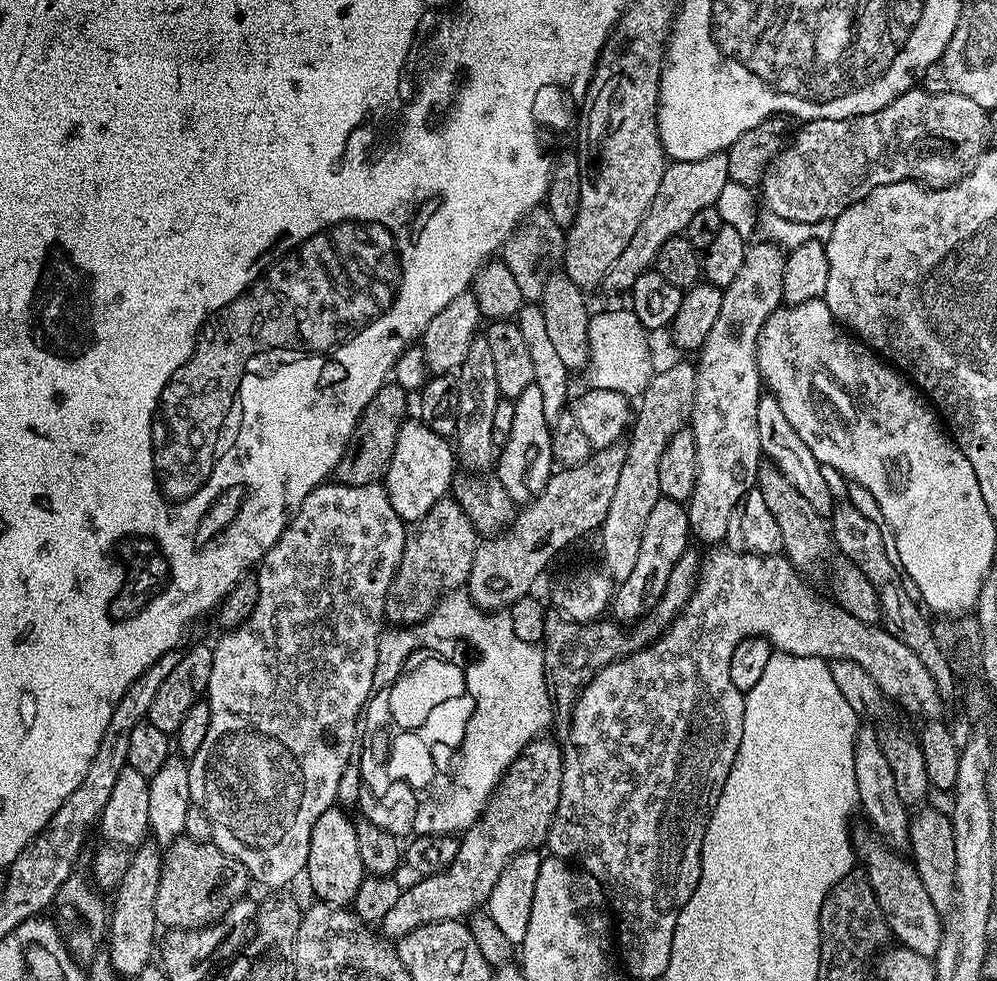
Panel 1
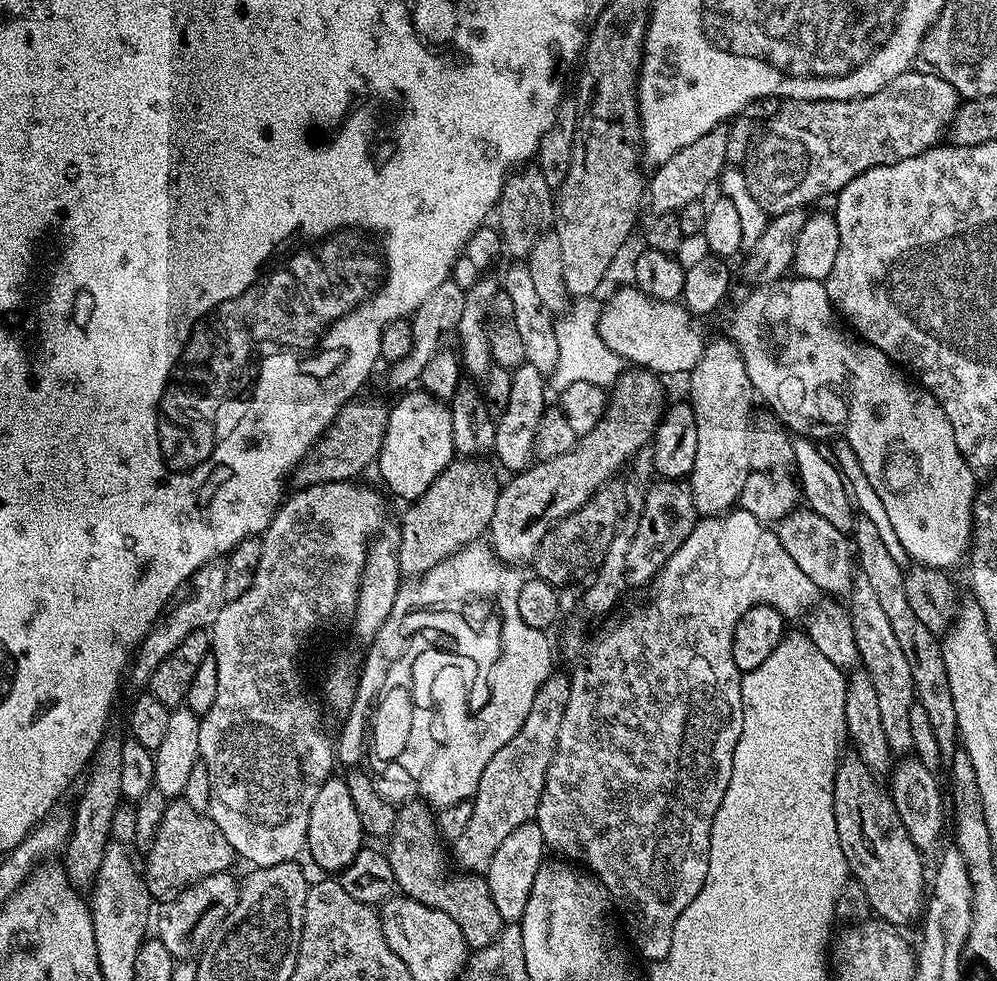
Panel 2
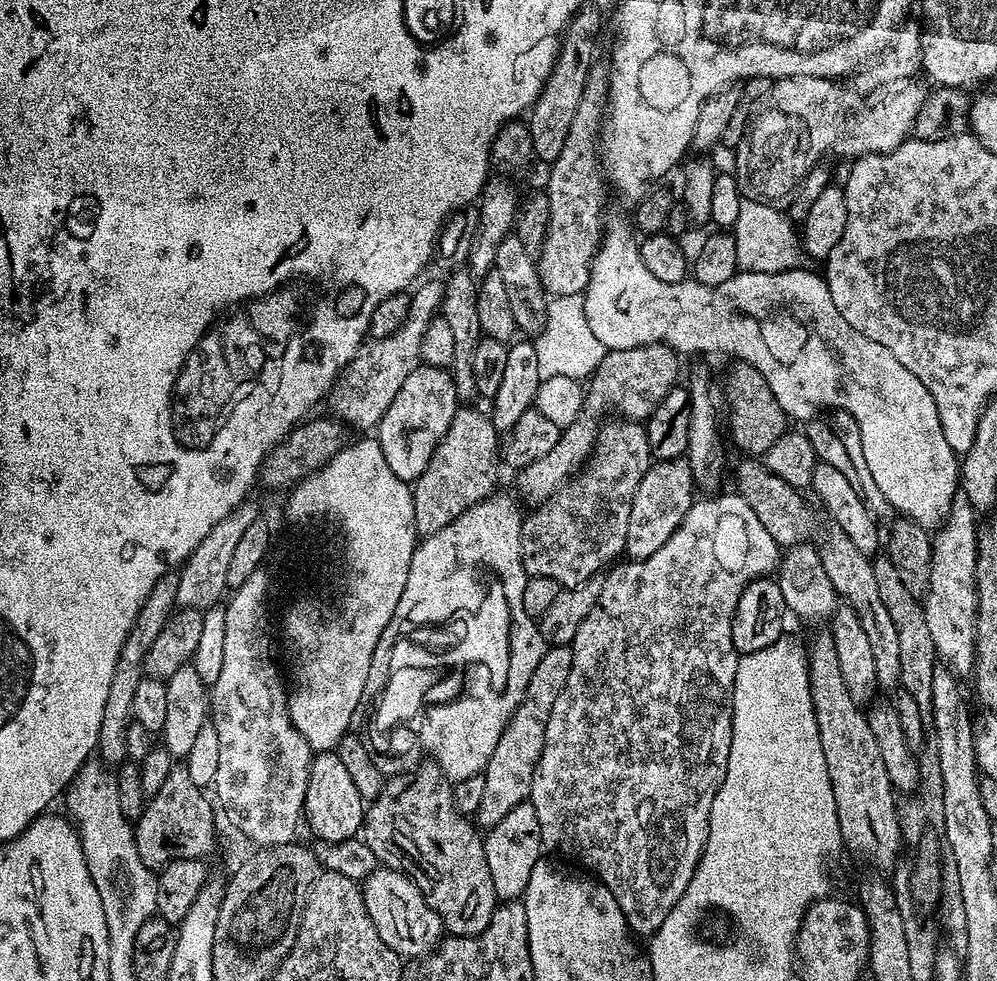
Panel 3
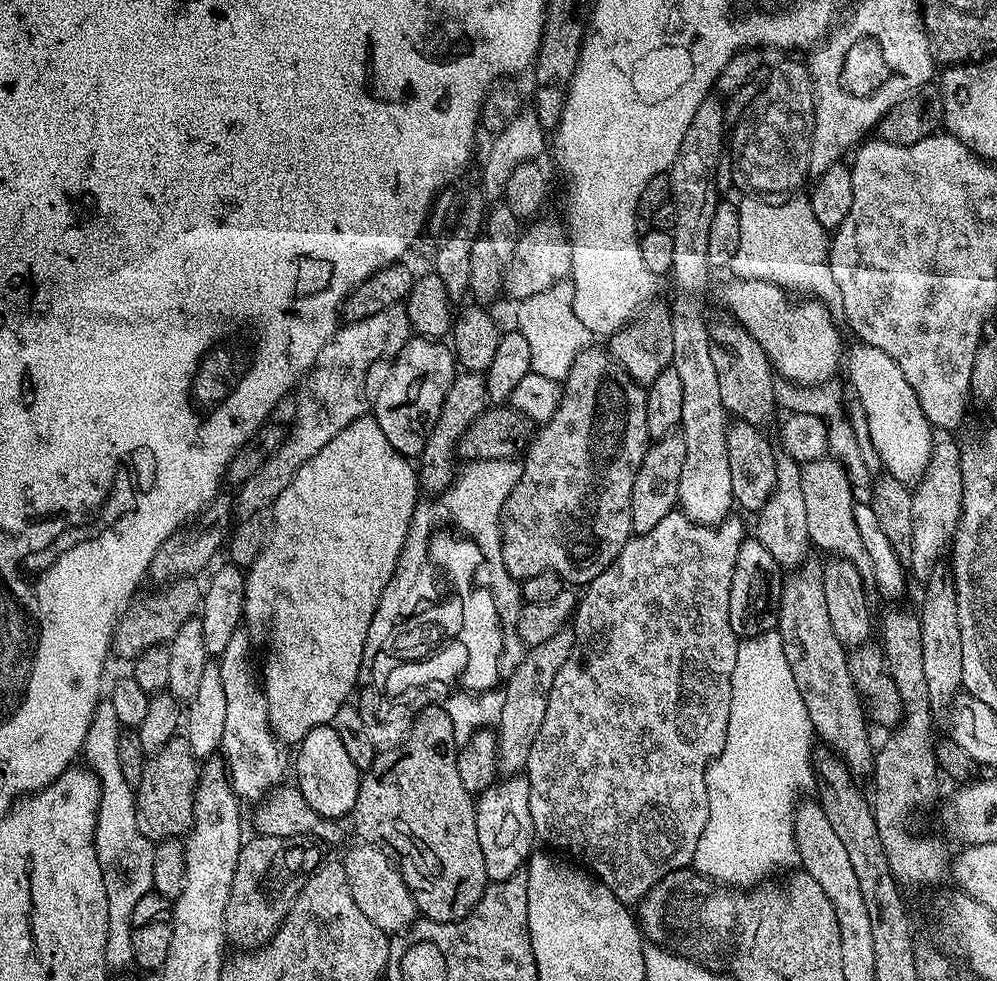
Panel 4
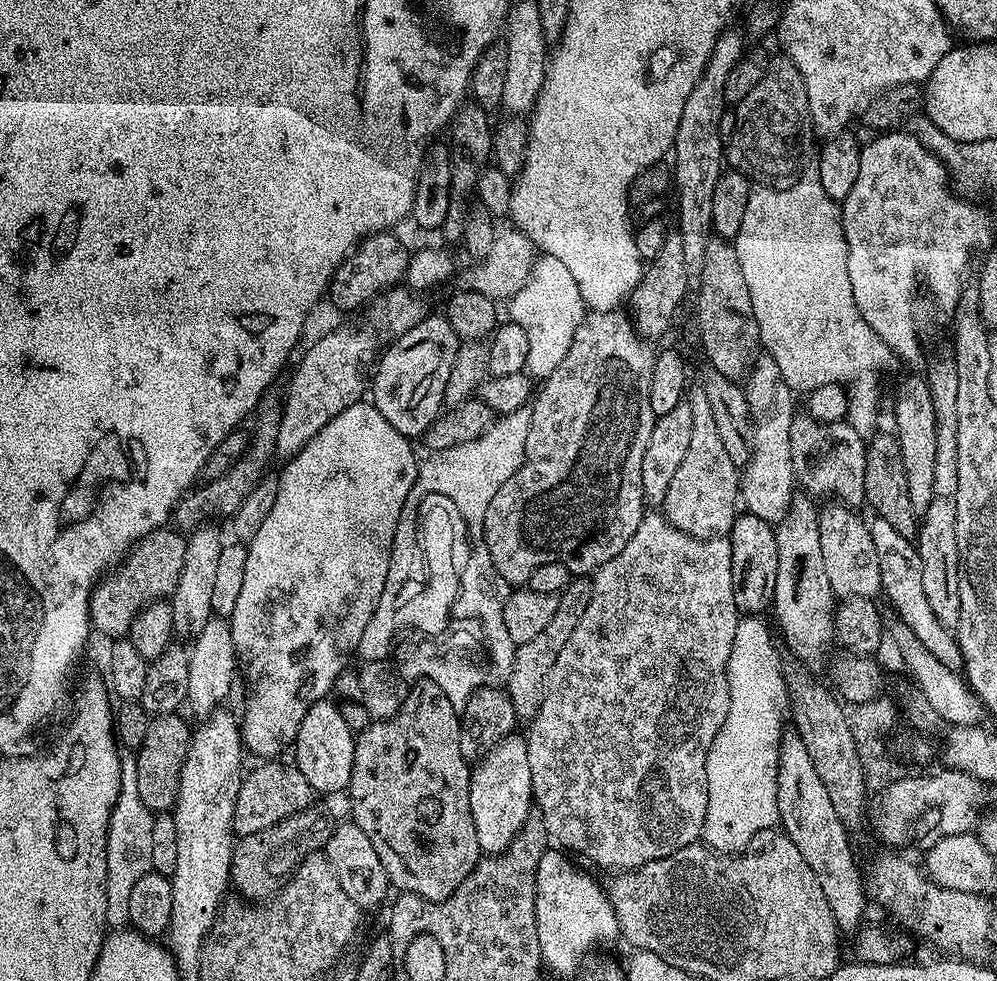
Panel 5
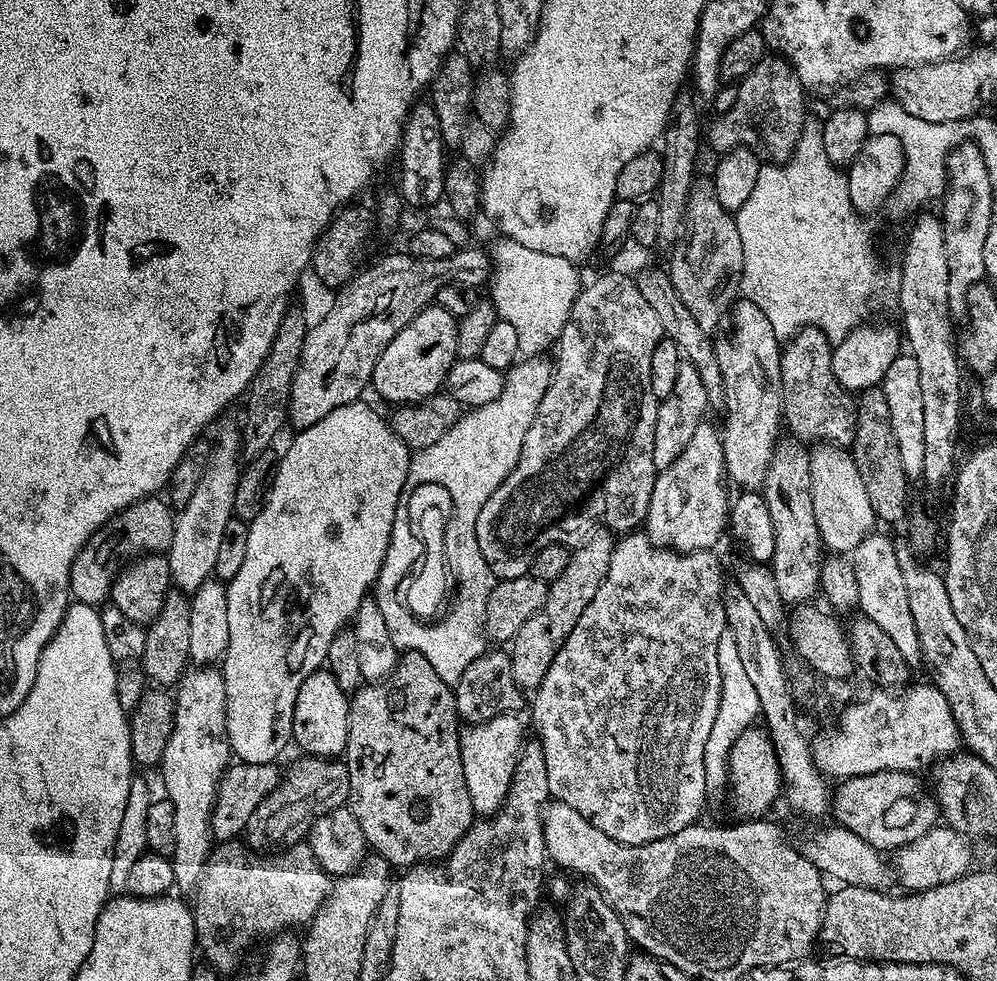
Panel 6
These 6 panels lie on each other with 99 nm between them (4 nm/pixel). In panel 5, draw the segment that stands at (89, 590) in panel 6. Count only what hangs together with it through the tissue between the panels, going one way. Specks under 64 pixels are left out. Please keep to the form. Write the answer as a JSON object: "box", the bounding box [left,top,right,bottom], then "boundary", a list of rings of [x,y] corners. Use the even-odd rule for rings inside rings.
{"box":[88,526,185,638],"boundary":[[[168,526],[155,528],[149,536],[139,541],[129,551],[123,563],[109,571],[93,587],[92,596],[88,599],[88,619],[91,627],[95,631],[97,628],[104,636],[112,636],[111,638],[127,637],[133,620],[145,604],[171,597],[182,573],[185,541],[179,531]]]}

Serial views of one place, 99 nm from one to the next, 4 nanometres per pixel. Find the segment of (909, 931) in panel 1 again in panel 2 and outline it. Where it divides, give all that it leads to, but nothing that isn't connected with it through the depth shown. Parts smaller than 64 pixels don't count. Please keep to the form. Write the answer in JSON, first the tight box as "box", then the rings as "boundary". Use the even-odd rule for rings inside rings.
{"box":[834,754,926,926],"boundary":[[[855,754],[845,755],[840,763],[836,766],[836,773],[834,774],[834,822],[838,826],[838,842],[842,842],[842,854],[846,854],[846,862],[848,863],[848,871],[851,879],[860,883],[860,888],[864,891],[864,896],[868,899],[868,904],[873,908],[875,915],[881,920],[885,920],[888,924],[893,926],[904,926],[900,924],[908,924],[911,920],[919,921],[922,913],[926,907],[926,876],[924,880],[924,860],[920,857],[921,849],[911,841],[910,834],[907,833],[906,826],[903,825],[902,818],[899,817],[895,810],[895,804],[892,801],[889,793],[882,787],[880,789],[881,781],[873,775],[866,764],[859,759]]]}

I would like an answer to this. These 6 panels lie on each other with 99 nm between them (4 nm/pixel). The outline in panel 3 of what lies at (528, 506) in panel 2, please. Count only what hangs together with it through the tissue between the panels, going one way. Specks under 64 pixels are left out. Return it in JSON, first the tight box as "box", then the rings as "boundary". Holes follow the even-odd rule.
{"box":[515,344,682,506],"boundary":[[[664,344],[605,351],[602,362],[587,381],[584,405],[578,418],[569,428],[561,431],[558,443],[554,445],[554,450],[550,450],[550,454],[546,454],[546,458],[530,462],[530,466],[515,473],[515,495],[523,503],[525,500],[528,506],[539,506],[560,491],[587,464],[588,457],[592,455],[592,446],[596,442],[596,433],[600,431],[602,421],[609,414],[619,414],[626,420],[647,421],[648,416],[654,414],[658,402],[662,402],[662,398],[666,398],[666,394],[677,387],[679,380],[676,379],[679,376],[681,379],[682,376],[680,360],[678,353]]]}

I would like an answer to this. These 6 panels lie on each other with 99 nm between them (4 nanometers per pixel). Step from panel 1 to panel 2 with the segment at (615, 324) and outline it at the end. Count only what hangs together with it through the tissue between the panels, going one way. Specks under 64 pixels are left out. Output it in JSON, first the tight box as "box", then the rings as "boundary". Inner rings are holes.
{"box":[550,295,622,394],"boundary":[[[595,295],[581,296],[571,301],[567,312],[559,317],[556,325],[556,333],[558,334],[558,366],[550,373],[550,388],[553,393],[559,394],[566,390],[566,386],[574,386],[574,382],[594,382],[594,386],[607,389],[620,379],[622,371],[622,361],[618,354],[614,354],[614,350],[610,350],[610,346],[606,346],[606,342],[602,342],[602,334],[598,330],[598,322],[600,321],[601,301],[596,301]]]}

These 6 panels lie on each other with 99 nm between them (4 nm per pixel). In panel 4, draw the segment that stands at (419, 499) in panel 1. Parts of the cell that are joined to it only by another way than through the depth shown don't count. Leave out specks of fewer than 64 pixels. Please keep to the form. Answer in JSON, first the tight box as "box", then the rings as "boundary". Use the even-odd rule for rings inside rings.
{"box":[374,338,457,458],"boundary":[[[423,338],[408,341],[392,363],[390,374],[374,401],[378,426],[382,426],[382,434],[386,434],[394,450],[409,458],[419,457],[430,430],[434,430],[434,422],[438,422],[438,414],[442,414],[446,390],[450,390],[450,382],[454,382],[457,374],[456,357],[447,343]]]}

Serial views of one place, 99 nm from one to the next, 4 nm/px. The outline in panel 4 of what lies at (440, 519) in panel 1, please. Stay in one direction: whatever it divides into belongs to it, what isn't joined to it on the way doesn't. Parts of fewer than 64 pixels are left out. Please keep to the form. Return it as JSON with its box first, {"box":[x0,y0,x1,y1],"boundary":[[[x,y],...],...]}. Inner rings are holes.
{"box":[418,371,490,494],"boundary":[[[461,371],[450,382],[450,390],[446,390],[446,398],[442,402],[442,414],[438,414],[438,422],[434,422],[434,430],[430,430],[426,446],[418,457],[418,484],[428,494],[445,492],[452,485],[458,472],[458,455],[456,444],[466,434],[466,430],[482,413],[490,407],[486,378],[483,372]]]}

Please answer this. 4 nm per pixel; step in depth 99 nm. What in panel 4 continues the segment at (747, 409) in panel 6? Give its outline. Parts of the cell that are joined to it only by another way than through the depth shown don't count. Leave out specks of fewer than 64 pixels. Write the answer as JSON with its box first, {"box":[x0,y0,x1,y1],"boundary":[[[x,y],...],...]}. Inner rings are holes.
{"box":[754,455,810,570],"boundary":[[[781,455],[776,461],[776,485],[770,498],[758,513],[760,521],[756,524],[754,536],[762,546],[769,550],[781,569],[795,570],[805,563],[804,556],[810,549],[808,531],[806,530],[806,502],[802,498],[801,465],[789,456]]]}

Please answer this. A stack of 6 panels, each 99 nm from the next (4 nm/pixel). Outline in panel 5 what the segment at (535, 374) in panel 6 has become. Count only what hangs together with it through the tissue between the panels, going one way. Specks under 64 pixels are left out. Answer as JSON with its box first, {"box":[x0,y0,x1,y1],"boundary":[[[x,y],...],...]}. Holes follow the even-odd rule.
{"box":[358,407,533,672],"boundary":[[[527,407],[505,412],[493,419],[492,425],[477,440],[433,452],[425,464],[423,461],[417,467],[416,481],[414,486],[410,486],[410,494],[406,494],[406,502],[398,518],[386,586],[382,586],[382,598],[378,598],[370,626],[366,626],[366,634],[362,634],[358,649],[361,661],[375,661],[383,652],[392,653],[402,642],[398,636],[394,636],[392,610],[398,604],[398,596],[406,592],[408,578],[430,576],[428,570],[434,570],[436,562],[442,570],[444,544],[476,544],[475,559],[468,562],[463,575],[464,585],[467,593],[474,592],[480,597],[478,610],[485,615],[490,628],[489,637],[493,640],[497,672],[511,672],[516,644],[511,640],[503,619],[504,601],[510,595],[510,585],[504,581],[502,574],[498,574],[498,570],[494,570],[494,562],[490,562],[490,550],[486,550],[484,541],[484,519],[490,498],[494,498],[494,494],[500,492],[502,482],[506,482],[506,478],[510,478],[522,466],[526,454],[526,434],[533,428],[532,413]]]}

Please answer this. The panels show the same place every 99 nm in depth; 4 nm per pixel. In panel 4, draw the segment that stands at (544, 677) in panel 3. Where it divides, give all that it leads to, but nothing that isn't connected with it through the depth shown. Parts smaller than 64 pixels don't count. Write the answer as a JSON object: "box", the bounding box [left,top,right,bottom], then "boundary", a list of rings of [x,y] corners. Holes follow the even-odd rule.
{"box":[496,626,574,774],"boundary":[[[566,626],[554,634],[554,638],[546,638],[546,642],[538,642],[531,645],[525,651],[522,662],[509,677],[508,685],[504,687],[504,701],[502,702],[502,714],[498,721],[496,741],[498,742],[498,758],[496,759],[497,769],[504,774],[520,774],[527,769],[530,749],[534,747],[534,738],[538,738],[538,730],[542,730],[542,718],[546,718],[546,702],[550,698],[550,686],[554,686],[554,678],[558,670],[566,663],[566,658],[574,650],[574,638],[571,627]]]}

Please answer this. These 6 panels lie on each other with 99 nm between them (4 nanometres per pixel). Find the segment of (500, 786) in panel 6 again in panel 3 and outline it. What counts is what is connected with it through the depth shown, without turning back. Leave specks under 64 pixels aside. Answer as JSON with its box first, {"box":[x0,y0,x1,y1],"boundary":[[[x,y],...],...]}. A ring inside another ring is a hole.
{"box":[483,802,542,901],"boundary":[[[531,802],[514,806],[502,822],[487,829],[483,837],[486,866],[490,866],[490,878],[494,878],[494,890],[501,901],[519,900],[530,882],[530,870],[542,859],[538,814],[534,814]]]}

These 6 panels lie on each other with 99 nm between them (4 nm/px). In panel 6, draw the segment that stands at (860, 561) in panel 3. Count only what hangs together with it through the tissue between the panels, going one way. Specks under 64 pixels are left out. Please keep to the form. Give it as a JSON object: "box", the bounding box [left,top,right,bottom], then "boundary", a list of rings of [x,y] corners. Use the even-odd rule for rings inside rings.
{"box":[780,328,857,446],"boundary":[[[802,328],[791,340],[787,341],[783,345],[782,351],[780,353],[780,392],[784,395],[784,410],[782,413],[783,421],[786,423],[786,428],[788,428],[793,437],[801,442],[827,442],[831,445],[848,446],[851,445],[852,439],[855,438],[855,422],[856,422],[856,409],[857,401],[854,399],[853,393],[849,392],[845,385],[838,382],[838,378],[834,378],[832,373],[832,349],[834,347],[833,341],[826,338],[826,334],[822,330],[817,328]]]}

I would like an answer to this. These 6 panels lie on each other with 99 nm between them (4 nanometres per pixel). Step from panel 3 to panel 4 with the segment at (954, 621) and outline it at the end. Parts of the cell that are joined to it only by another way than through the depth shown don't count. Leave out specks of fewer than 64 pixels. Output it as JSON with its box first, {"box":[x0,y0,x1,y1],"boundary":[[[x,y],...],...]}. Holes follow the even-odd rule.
{"box":[910,432,962,573],"boundary":[[[951,432],[932,433],[932,453],[926,470],[911,489],[913,500],[913,550],[910,568],[916,572],[931,573],[937,567],[940,555],[949,551],[956,535],[962,510],[962,466],[960,444]]]}

